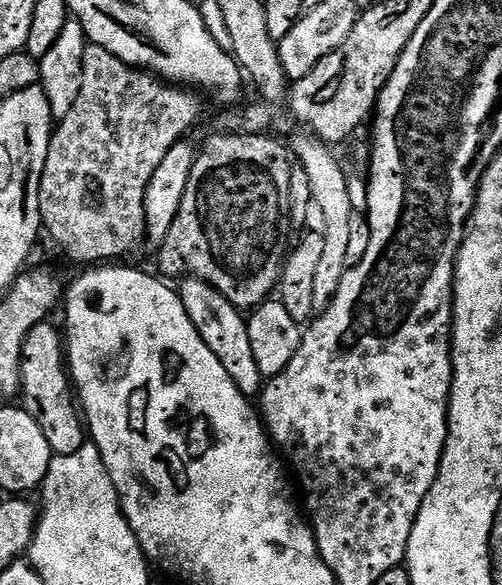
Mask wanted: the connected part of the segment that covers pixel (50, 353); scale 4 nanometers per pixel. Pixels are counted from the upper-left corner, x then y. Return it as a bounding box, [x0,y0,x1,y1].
[19,321,87,455]

